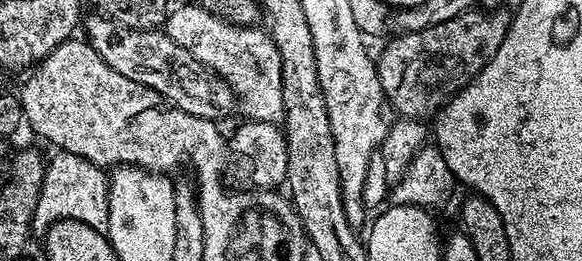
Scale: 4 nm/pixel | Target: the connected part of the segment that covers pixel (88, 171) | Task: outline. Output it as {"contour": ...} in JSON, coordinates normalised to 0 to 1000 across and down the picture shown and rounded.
{"contour":[[[100,579],[84,598],[72,697],[58,851],[72,877],[82,877],[105,839],[129,839],[153,870],[180,874],[186,847],[189,693],[184,659],[158,617],[134,602],[131,586]]]}

